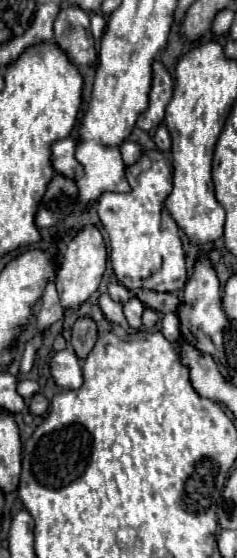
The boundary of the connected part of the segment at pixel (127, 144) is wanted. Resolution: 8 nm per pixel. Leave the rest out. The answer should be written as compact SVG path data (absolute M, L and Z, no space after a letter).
M124 140L124 142L120 144L120 152L122 152L124 164L130 166L130 164L134 164L134 162L138 160L138 154L142 154L142 148L140 148L140 144L136 144L136 142Z

